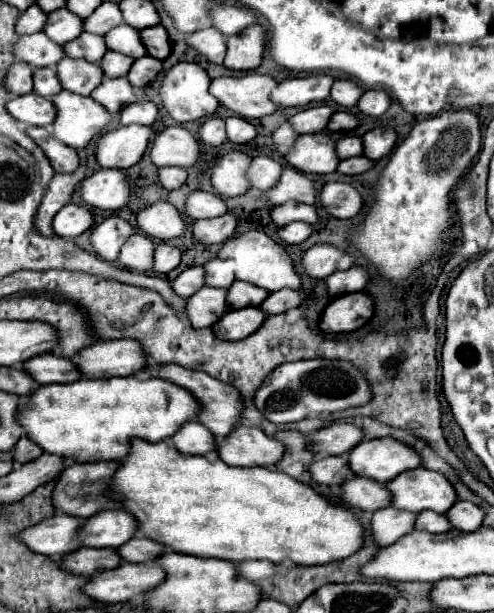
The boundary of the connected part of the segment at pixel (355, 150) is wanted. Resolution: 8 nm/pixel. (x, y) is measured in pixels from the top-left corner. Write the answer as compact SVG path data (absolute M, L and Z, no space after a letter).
M345 136L337 140L337 154L339 158L363 156L363 140L359 136Z

